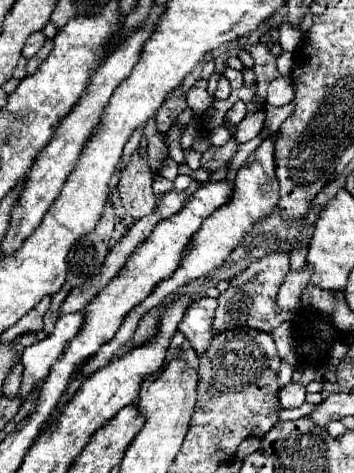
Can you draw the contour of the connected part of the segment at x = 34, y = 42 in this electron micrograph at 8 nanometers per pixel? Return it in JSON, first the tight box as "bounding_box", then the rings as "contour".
{"bounding_box":[23,32,47,58],"contour":[[[35,32],[35,36],[31,36],[31,38],[27,40],[27,44],[25,44],[25,48],[23,48],[23,56],[25,56],[25,58],[33,58],[33,56],[41,50],[41,46],[45,44],[45,40],[47,40],[47,36],[45,36],[43,32]]]}

